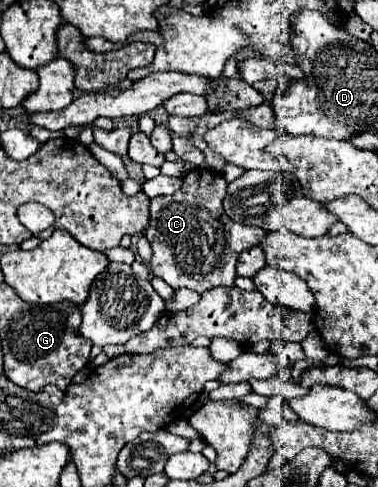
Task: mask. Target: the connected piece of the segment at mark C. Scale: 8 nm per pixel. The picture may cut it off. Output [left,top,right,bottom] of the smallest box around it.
[145,167,267,293]

